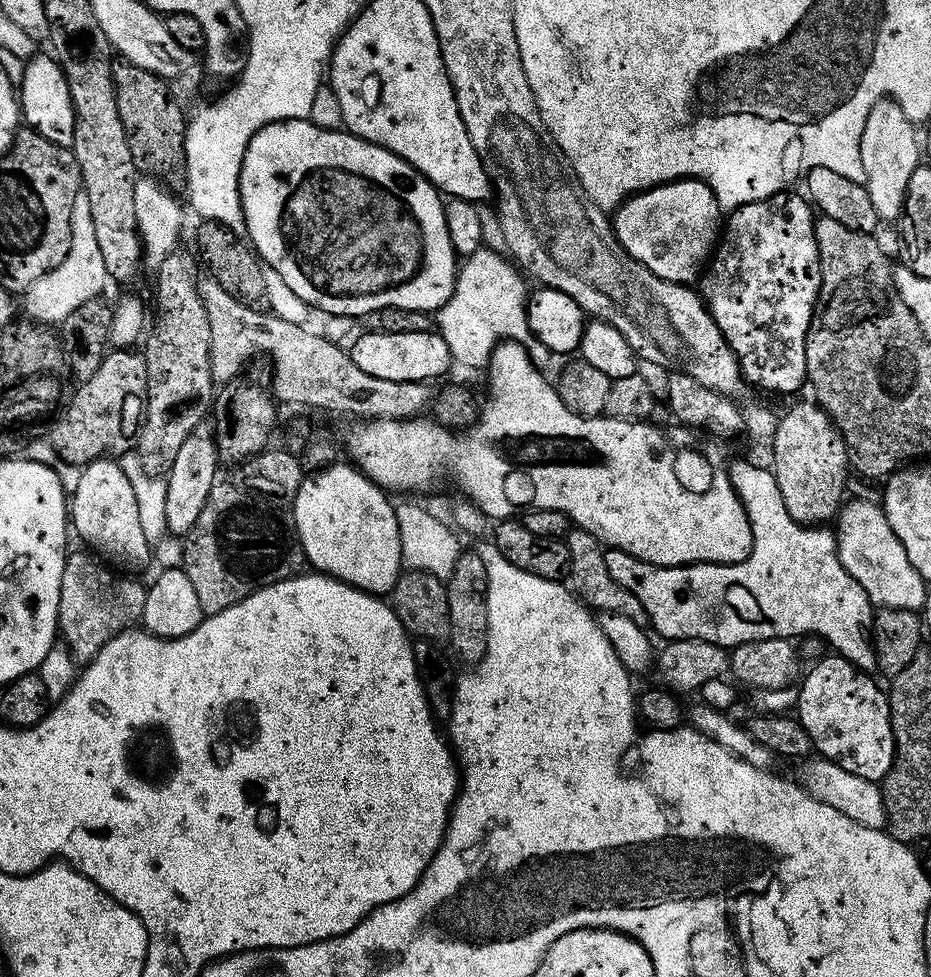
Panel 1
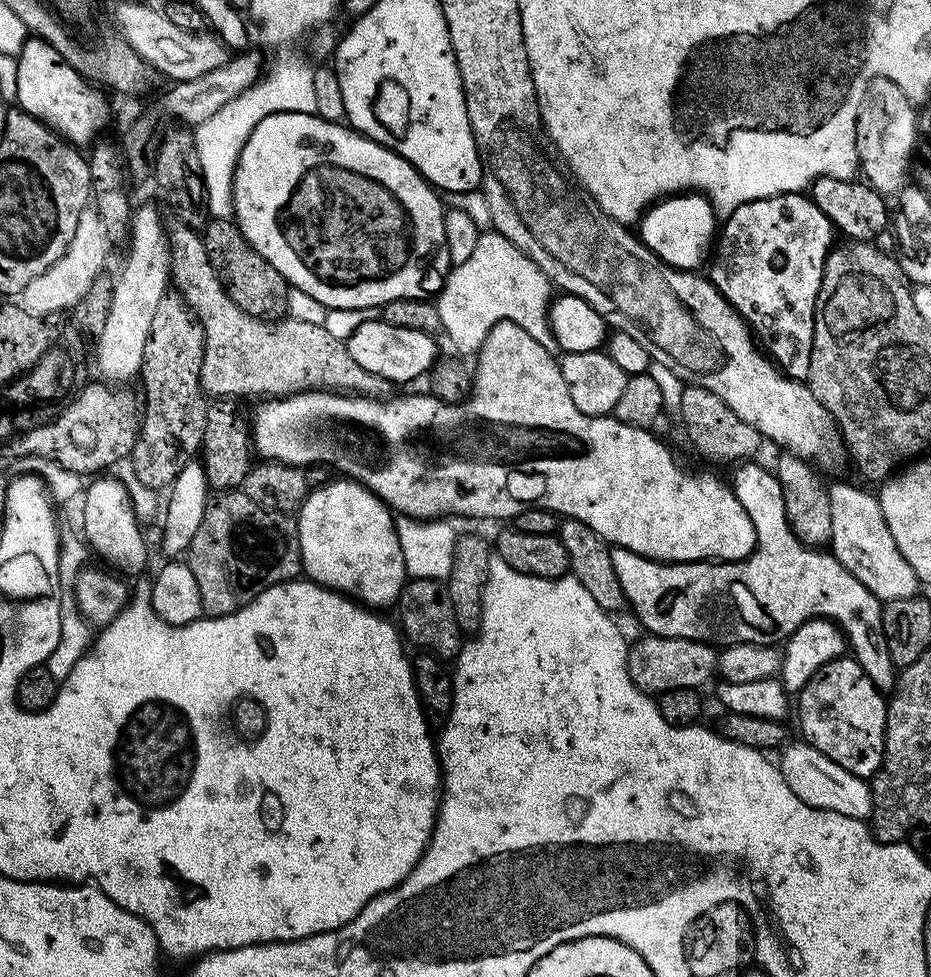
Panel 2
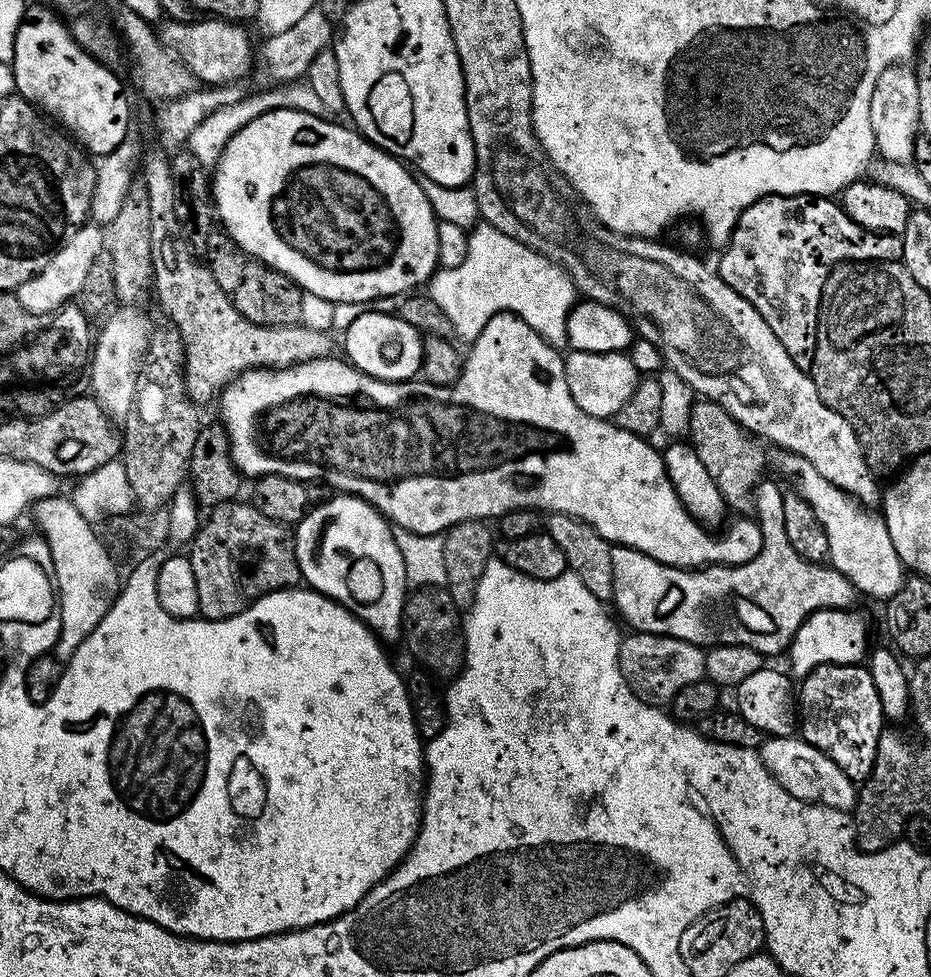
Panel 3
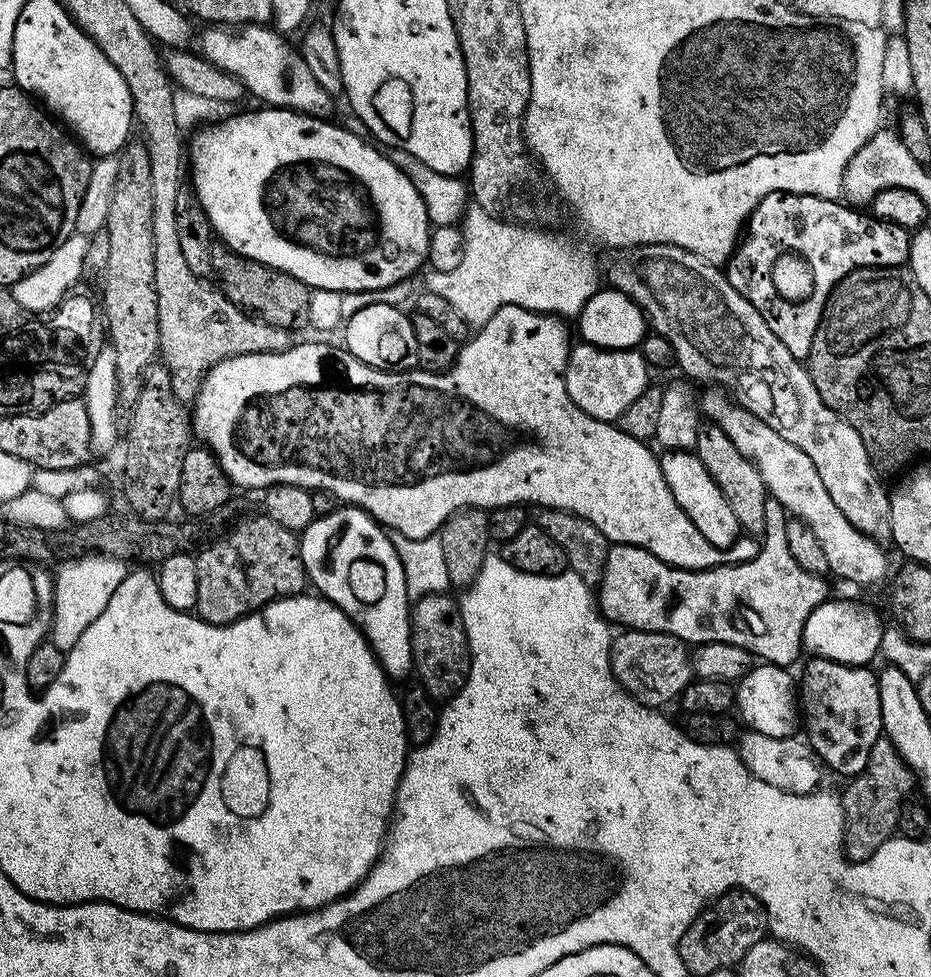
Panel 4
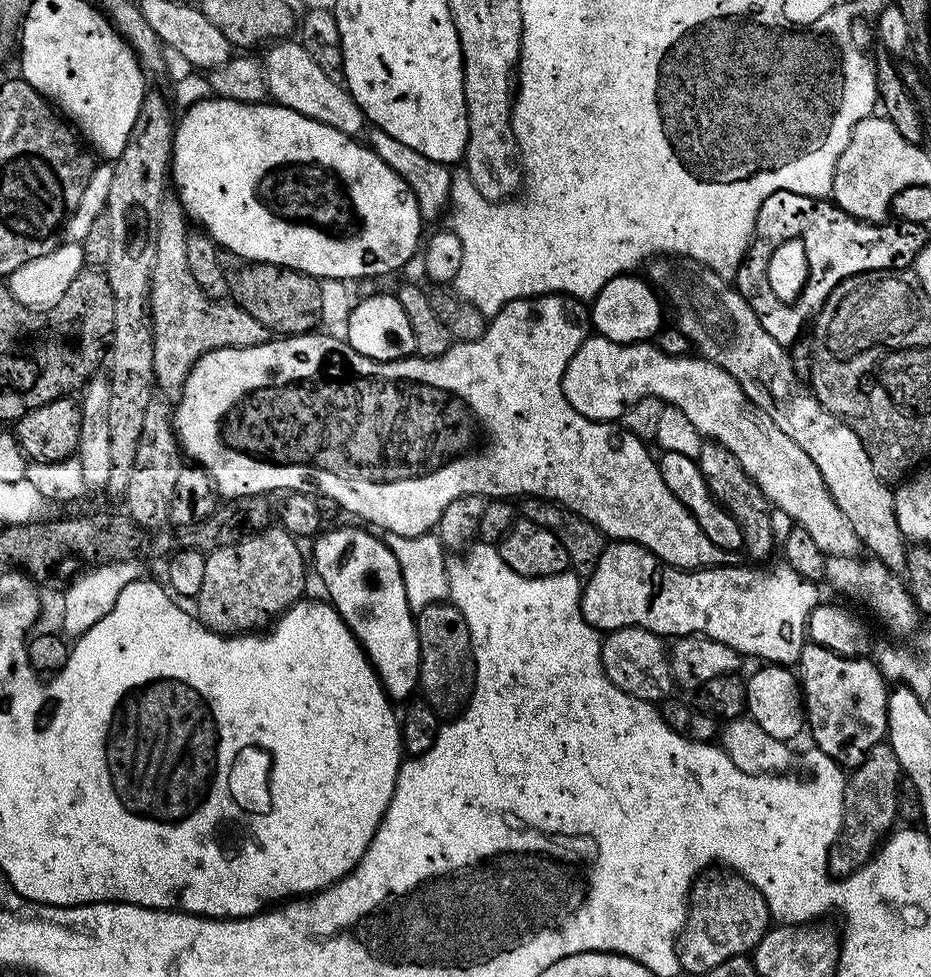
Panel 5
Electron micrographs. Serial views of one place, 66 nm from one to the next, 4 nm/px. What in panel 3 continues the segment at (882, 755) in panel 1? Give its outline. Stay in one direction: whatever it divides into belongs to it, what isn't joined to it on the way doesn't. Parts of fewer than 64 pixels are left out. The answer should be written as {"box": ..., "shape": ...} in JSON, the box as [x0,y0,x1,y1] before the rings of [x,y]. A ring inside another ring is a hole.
{"box":[798,664,886,782],"shape":[[[823,664],[798,684],[798,732],[810,746],[822,750],[842,774],[863,782],[874,766],[878,738],[886,721],[878,690],[867,667],[860,664]]]}

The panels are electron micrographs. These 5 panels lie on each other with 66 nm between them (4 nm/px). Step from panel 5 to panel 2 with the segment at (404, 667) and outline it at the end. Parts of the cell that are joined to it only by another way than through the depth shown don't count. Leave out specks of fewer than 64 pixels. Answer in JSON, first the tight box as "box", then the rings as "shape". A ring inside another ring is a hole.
{"box":[296,478,406,610],"shape":[[[335,478],[321,488],[313,487],[301,506],[296,520],[296,533],[302,550],[303,575],[313,584],[331,588],[372,610],[384,610],[397,603],[406,583],[402,562],[402,546],[398,546],[396,521],[383,500],[369,488],[363,488],[355,480]]]}

